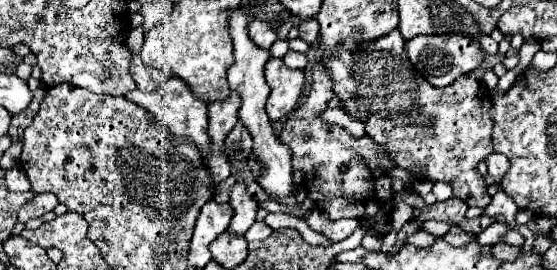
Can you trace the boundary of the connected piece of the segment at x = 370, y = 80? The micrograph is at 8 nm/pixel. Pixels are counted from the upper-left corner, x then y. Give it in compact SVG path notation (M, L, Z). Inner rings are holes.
M395 29L389 35L377 39L377 43L371 43L369 47L361 47L361 51L345 51L343 47L337 47L337 51L329 51L329 73L335 81L335 95L343 101L343 109L347 113L353 113L365 123L365 133L373 137L379 145L383 145L389 155L397 161L397 167L403 167L413 173L413 177L429 177L431 181L447 181L453 185L453 195L467 201L467 205L485 209L491 203L491 197L487 193L487 185L483 181L483 175L477 171L477 165L487 159L493 153L491 143L491 93L487 91L483 81L477 81L471 75L461 75L457 81L453 81L445 89L437 89L429 85L413 67L413 63L405 55L405 41L401 33ZM421 113L433 115L433 125L413 125Z

